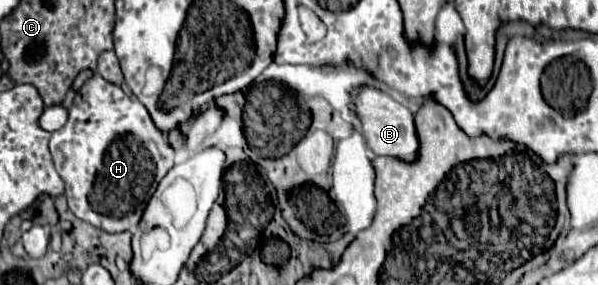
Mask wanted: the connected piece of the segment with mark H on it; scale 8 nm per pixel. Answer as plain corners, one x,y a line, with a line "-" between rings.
100,74
86,80
76,92
68,122
52,132
50,152
66,184
68,208
80,220
106,232
134,228
158,182
174,166
174,150
154,126
148,110

